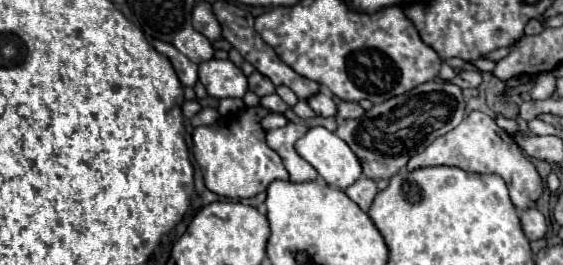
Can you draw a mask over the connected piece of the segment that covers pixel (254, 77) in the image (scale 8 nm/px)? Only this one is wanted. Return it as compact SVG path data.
M256 70L248 76L248 86L250 86L250 90L252 90L254 94L258 94L260 98L262 98L262 96L268 96L268 94L274 94L274 90L276 90L276 86L274 86L264 74L258 74Z

